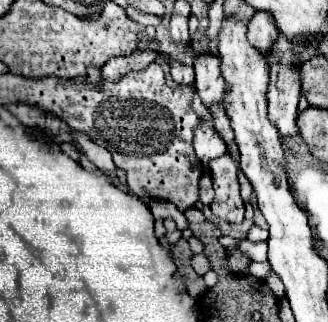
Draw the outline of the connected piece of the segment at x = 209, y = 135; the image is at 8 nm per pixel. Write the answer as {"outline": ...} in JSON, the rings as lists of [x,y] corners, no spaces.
{"outline":[[[202,122],[202,126],[198,126],[194,130],[194,150],[200,158],[202,164],[208,164],[214,158],[220,158],[226,154],[226,144],[224,140],[212,130],[210,124]]]}

